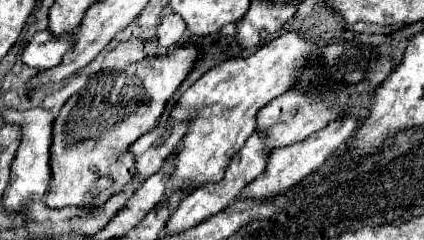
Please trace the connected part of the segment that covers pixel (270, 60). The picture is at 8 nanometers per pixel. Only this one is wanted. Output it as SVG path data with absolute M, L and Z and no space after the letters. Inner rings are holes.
M289 31L279 35L277 39L271 39L267 45L263 45L261 49L257 49L257 53L249 55L249 57L233 57L227 59L219 65L215 65L211 71L207 71L201 79L197 79L177 101L175 109L171 111L171 117L175 121L183 121L183 119L191 119L191 129L187 131L187 135L183 137L183 143L177 151L177 163L175 163L175 173L167 185L167 193L163 197L163 201L167 201L167 197L185 185L185 181L197 181L197 183L187 183L189 189L195 189L201 183L207 181L219 181L231 161L231 157L245 145L247 137L257 129L257 113L263 109L263 105L267 105L269 101L273 101L275 97L283 95L285 91L289 91L293 87L293 83L297 81L299 71L307 65L307 61L311 61L313 57L313 41L309 41L305 35L297 33L297 31Z

